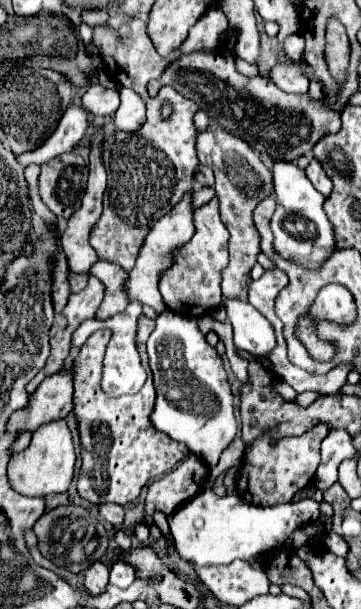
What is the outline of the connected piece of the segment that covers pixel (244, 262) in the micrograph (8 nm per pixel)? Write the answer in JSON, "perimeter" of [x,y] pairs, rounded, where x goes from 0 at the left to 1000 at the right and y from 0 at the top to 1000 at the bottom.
{"perimeter":[[[576,209],[571,215],[548,218],[543,245],[554,268],[593,278],[609,353],[637,379],[637,432],[615,442],[615,498],[626,491],[687,494],[687,471],[698,461],[693,445],[720,415],[720,383],[704,373],[698,350],[720,327],[737,327],[759,317],[753,281],[726,268],[715,251],[687,235],[632,222],[632,215],[609,215],[609,209]]]}

